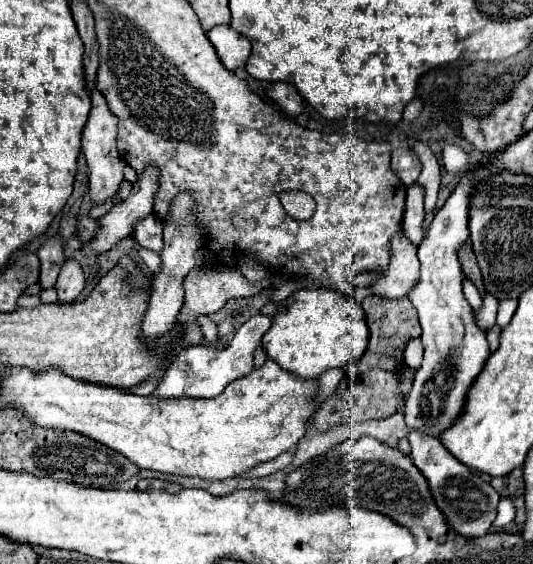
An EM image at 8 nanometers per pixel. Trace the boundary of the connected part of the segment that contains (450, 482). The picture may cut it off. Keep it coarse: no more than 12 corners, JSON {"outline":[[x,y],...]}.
{"outline":[[408,432],[448,524],[484,536],[500,494],[434,436]]}

